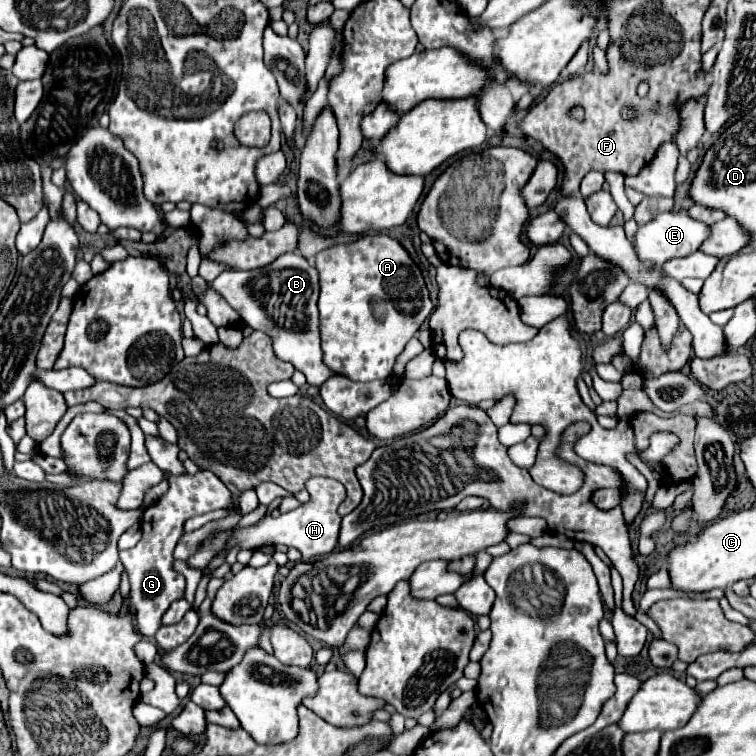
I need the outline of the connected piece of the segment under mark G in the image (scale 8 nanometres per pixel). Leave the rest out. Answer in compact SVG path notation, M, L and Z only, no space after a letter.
M201 470L191 475L172 475L168 479L170 489L160 497L158 503L150 505L142 515L142 539L136 547L128 551L120 551L120 561L126 567L128 579L130 579L130 599L128 605L136 609L136 631L142 637L154 637L154 633L162 625L162 615L170 607L172 601L184 597L184 575L172 571L172 551L182 537L184 521L194 515L202 515L214 509L222 509L230 505L230 491L228 487L214 477L214 473L208 470Z

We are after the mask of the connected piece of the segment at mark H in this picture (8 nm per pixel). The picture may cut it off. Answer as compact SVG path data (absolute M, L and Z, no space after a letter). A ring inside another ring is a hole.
M312 477L305 486L310 495L308 503L302 503L298 509L292 509L292 511L282 513L278 517L262 517L258 523L254 523L250 527L214 531L212 537L208 537L200 545L200 549L188 559L188 567L204 571L220 553L230 553L230 549L234 549L234 547L252 549L252 551L266 547L266 545L296 547L302 553L302 561L312 561L312 559L330 555L338 545L338 533L340 533L342 517L338 515L336 509L344 501L346 489L338 481L327 477Z

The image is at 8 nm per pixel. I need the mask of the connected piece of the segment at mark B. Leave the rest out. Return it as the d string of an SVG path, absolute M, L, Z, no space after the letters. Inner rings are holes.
M284 253L262 269L222 271L208 285L240 313L246 325L264 331L270 337L274 355L302 371L308 385L320 387L334 375L334 371L324 363L320 347L320 317L316 307L318 271L306 259L298 257L298 253Z

